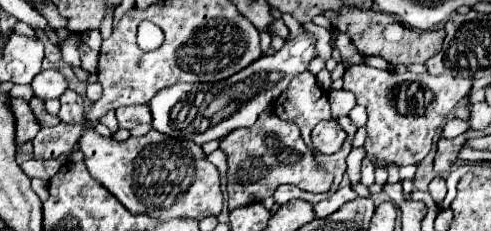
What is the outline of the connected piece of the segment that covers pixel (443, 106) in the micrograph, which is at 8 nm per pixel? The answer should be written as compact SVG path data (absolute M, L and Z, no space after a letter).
M353 65L345 71L343 75L345 81L345 89L351 91L357 97L357 103L363 105L367 109L367 139L365 139L365 159L369 159L373 165L379 167L387 167L387 165L413 165L419 163L431 149L431 139L435 135L435 131L439 129L439 125L447 119L449 111L463 101L469 95L469 89L473 85L471 79L463 79L463 77L453 77L453 75L429 75L429 73L389 73L389 71L381 71L375 67L367 67L367 65Z

